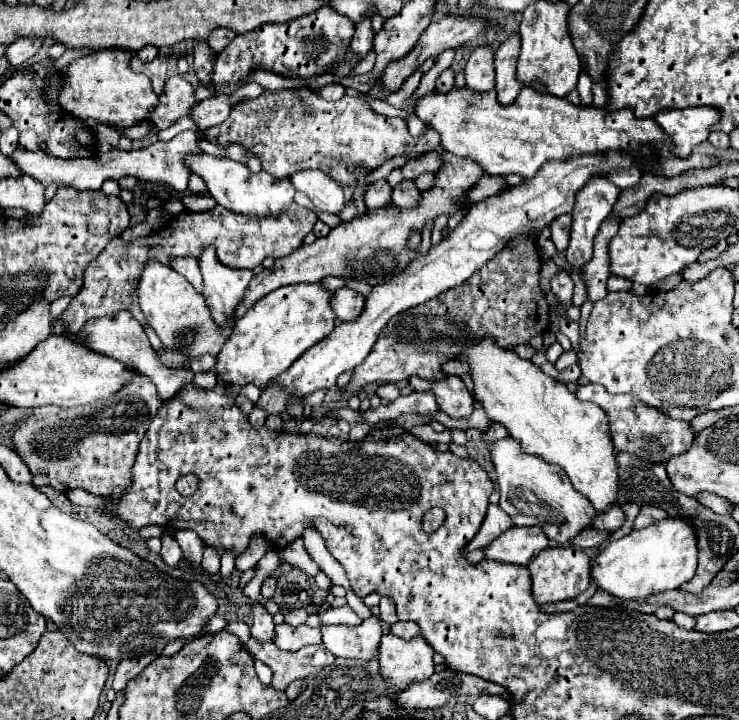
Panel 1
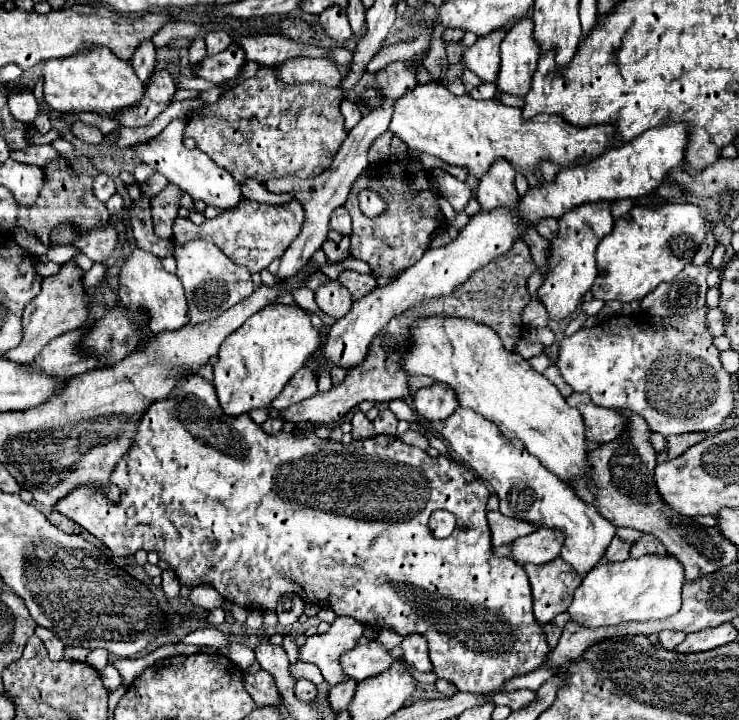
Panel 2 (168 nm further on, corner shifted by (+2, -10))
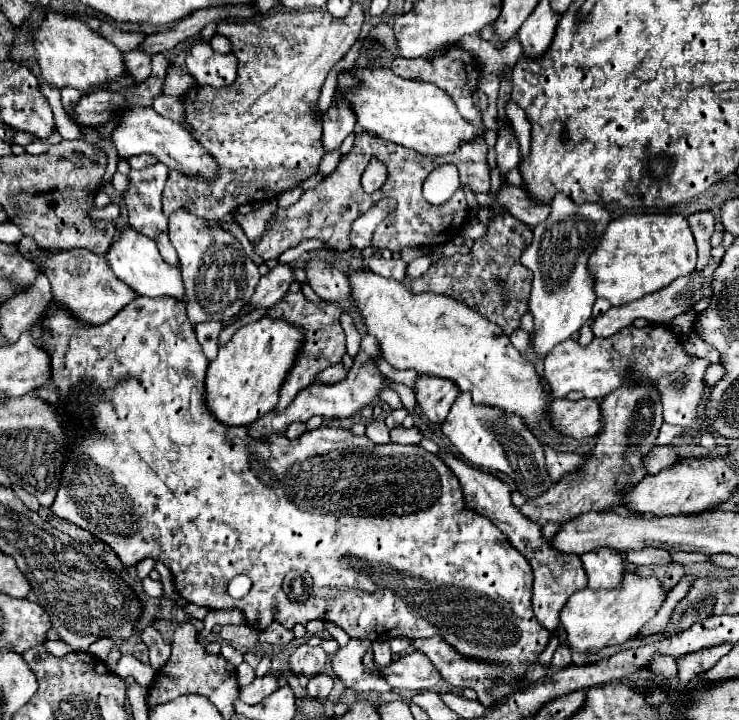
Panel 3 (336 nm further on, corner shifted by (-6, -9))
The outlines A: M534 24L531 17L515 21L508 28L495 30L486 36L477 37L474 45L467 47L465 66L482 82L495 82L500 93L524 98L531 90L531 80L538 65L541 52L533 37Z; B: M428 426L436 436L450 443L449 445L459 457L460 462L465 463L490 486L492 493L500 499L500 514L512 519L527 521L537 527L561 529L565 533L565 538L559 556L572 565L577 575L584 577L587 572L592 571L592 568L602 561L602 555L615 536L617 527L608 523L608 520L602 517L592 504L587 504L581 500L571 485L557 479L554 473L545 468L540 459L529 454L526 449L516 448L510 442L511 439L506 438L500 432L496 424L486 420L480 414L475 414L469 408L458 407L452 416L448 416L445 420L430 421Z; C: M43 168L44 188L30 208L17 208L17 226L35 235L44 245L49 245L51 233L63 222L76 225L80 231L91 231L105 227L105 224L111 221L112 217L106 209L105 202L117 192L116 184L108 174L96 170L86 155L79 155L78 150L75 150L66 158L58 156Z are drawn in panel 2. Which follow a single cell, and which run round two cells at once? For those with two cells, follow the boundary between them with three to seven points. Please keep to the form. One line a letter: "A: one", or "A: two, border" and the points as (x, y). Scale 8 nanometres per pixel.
A: two, border (506, 29), (499, 46), (499, 69), (495, 81)
B: one
C: two, border (96, 170), (95, 176), (92, 179), (92, 191), (104, 203)

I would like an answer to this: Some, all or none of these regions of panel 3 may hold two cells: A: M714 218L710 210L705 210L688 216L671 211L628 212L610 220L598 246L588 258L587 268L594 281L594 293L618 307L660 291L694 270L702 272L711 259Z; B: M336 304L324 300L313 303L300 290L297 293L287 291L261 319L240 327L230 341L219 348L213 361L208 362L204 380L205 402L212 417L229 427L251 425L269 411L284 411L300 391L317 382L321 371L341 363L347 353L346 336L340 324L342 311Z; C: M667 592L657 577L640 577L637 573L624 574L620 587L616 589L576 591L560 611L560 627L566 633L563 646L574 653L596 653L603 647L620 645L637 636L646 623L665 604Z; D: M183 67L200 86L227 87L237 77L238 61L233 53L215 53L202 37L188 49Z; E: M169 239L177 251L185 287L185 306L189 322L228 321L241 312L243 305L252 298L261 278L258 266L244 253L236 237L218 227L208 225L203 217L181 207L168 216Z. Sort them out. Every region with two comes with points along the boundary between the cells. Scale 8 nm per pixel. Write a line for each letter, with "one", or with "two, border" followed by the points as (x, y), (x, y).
A: two, border (686, 216), (685, 219), (696, 246), (697, 269)
B: two, border (263, 317), (281, 318), (303, 331), (293, 365), (279, 386), (275, 409)
C: one
D: one
E: one

